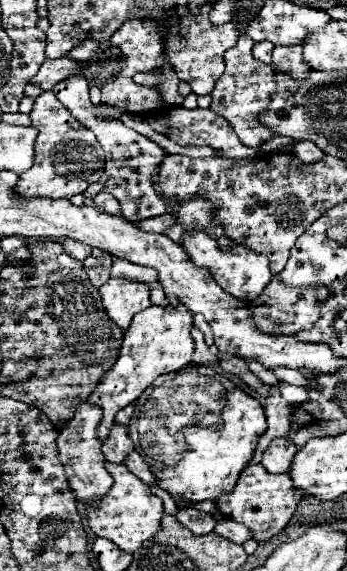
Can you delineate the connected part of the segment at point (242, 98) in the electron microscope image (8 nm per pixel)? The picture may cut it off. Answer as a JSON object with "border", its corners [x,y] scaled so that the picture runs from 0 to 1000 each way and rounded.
{"border":[[[709,60],[686,70],[686,77],[674,84],[663,84],[646,98],[651,105],[651,126],[634,133],[634,140],[622,144],[617,158],[611,158],[611,182],[605,189],[657,210],[657,217],[674,224],[674,231],[686,235],[692,249],[703,256],[720,259],[744,259],[755,256],[772,242],[784,242],[784,231],[772,224],[761,224],[744,214],[744,200],[772,186],[778,165],[790,161],[790,126],[772,112],[749,112],[732,98],[726,98],[726,67],[715,67]]]}

